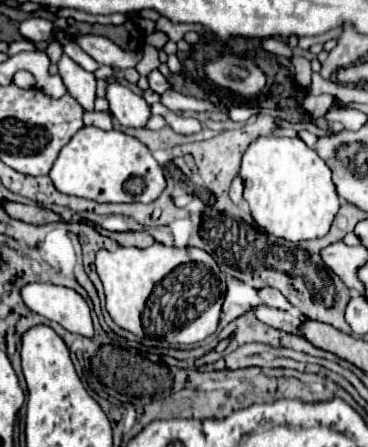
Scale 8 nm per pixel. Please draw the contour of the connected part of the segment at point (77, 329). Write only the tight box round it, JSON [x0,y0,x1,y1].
[21,283,95,339]

